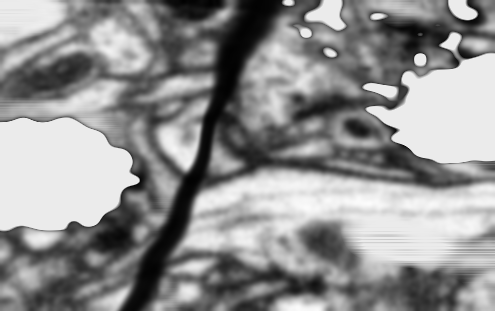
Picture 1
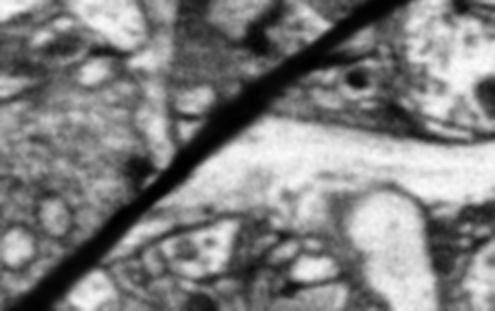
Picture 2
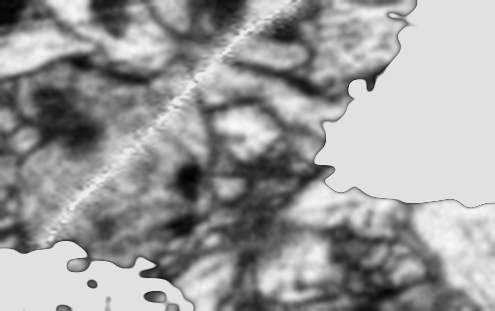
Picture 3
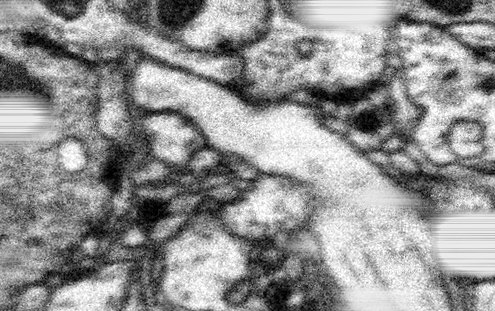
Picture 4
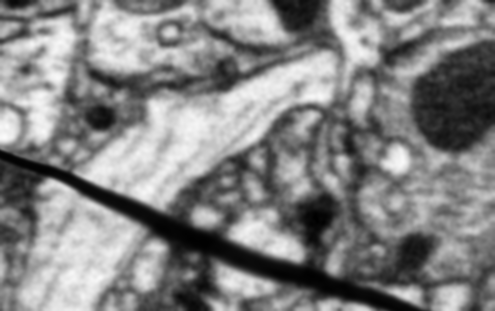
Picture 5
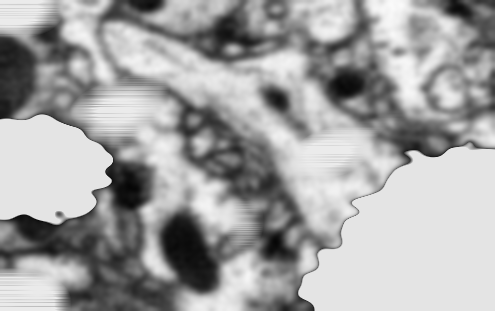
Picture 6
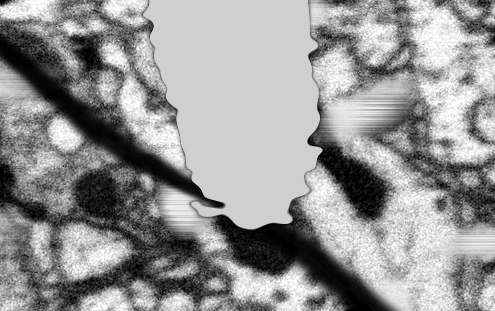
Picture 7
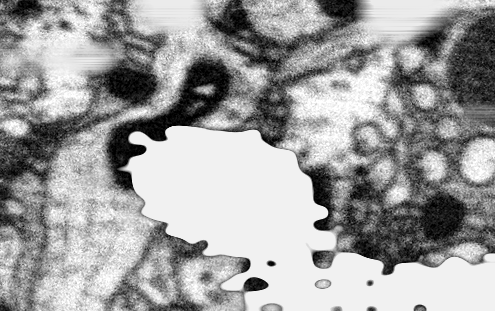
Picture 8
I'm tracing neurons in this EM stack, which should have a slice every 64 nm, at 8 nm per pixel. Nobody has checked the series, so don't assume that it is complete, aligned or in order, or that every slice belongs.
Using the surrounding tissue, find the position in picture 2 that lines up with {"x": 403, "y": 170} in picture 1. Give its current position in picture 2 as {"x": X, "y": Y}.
{"x": 401, "y": 122}

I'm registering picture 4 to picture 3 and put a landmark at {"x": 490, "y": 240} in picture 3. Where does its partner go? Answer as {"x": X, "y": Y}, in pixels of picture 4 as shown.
{"x": 403, "y": 272}

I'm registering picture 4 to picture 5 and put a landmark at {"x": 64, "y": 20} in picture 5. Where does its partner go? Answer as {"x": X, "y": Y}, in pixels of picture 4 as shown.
{"x": 406, "y": 27}

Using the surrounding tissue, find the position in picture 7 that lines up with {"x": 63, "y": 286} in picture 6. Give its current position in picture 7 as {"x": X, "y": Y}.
{"x": 123, "y": 261}

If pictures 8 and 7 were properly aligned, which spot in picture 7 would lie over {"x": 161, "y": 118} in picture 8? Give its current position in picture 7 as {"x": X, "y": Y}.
{"x": 350, "y": 157}

